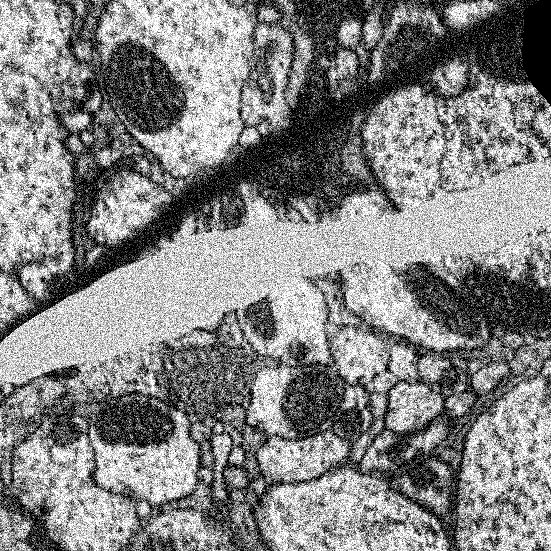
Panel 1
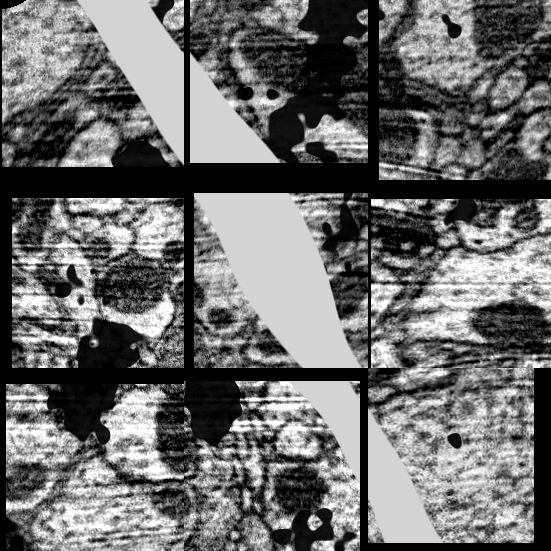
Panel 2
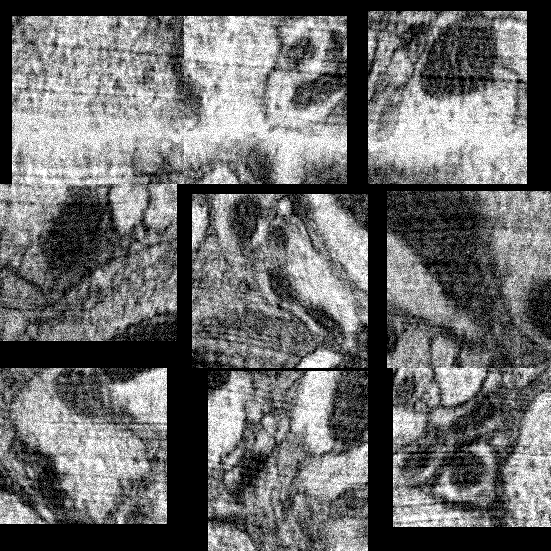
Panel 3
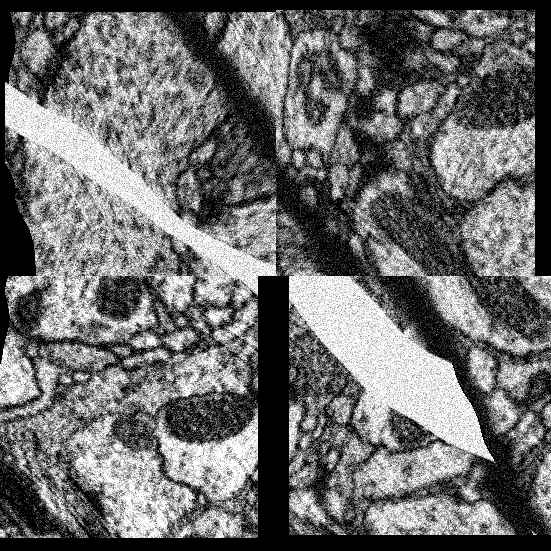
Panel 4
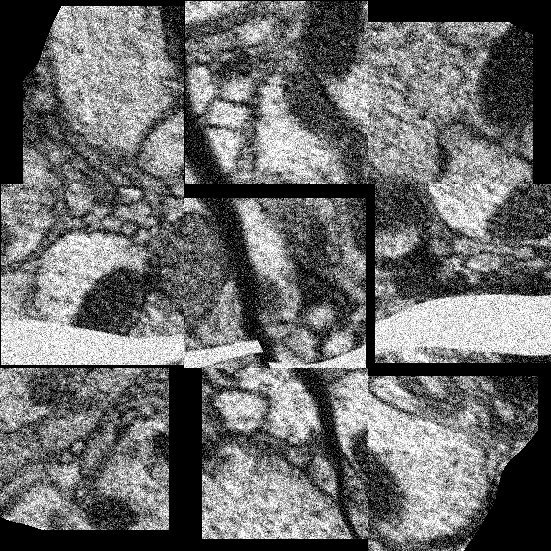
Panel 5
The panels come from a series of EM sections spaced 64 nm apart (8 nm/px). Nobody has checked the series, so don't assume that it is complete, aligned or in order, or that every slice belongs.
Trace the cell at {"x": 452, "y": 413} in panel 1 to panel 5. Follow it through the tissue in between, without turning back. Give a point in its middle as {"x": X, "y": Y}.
{"x": 226, "y": 40}

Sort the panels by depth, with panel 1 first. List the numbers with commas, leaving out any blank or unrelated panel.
1, 5, 4, 2, 3

